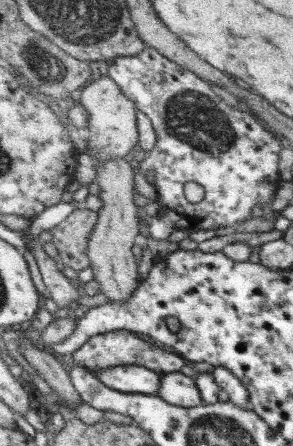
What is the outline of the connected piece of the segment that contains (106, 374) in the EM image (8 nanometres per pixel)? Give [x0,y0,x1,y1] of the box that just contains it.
[93,366,163,394]

